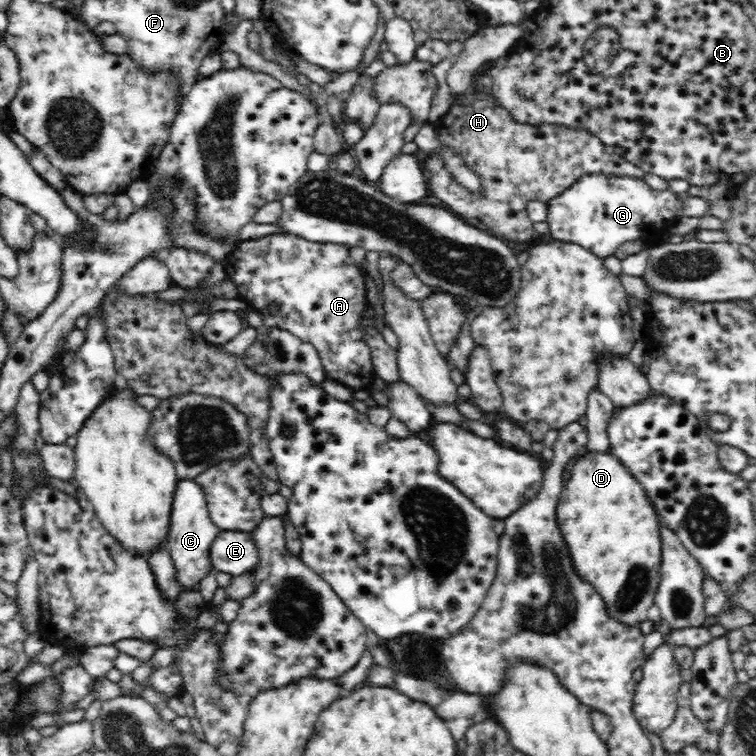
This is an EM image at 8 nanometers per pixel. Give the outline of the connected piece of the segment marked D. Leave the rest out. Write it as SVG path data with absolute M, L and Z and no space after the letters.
M590 450L590 454L578 458L574 462L572 468L572 476L564 488L564 494L560 494L558 500L557 512L559 528L561 529L564 542L568 542L572 554L571 559L574 562L575 570L580 570L580 574L584 574L584 579L588 579L595 590L599 594L604 594L604 602L608 602L608 606L612 606L612 614L616 614L616 618L624 618L624 622L644 622L648 618L648 609L654 604L654 594L656 594L657 586L660 582L661 558L663 549L663 537L661 533L659 515L654 510L654 503L650 502L648 492L643 484L623 465L623 462L612 451L596 451Z

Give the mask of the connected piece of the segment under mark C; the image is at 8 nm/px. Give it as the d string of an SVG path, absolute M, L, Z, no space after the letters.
M184 478L177 482L172 494L172 506L169 508L169 526L167 547L176 567L176 580L181 584L182 591L196 590L200 580L213 568L211 546L215 538L222 532L211 519L207 509L207 497L204 488L196 479Z

